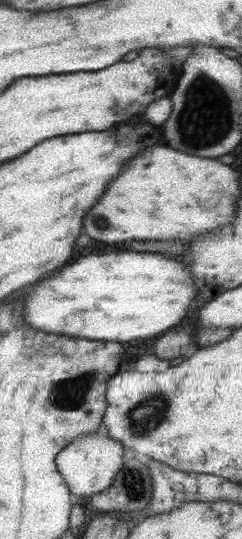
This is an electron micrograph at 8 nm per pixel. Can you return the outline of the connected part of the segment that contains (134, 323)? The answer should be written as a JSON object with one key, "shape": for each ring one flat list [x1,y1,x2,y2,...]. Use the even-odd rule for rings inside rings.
{"shape":[[110,253,110,255,86,255,72,265,66,265,58,275,38,281,38,285,24,297,24,319,30,327,74,335,89,340,118,342,132,339,150,339,184,319,192,299,197,293,192,287,192,277,182,263,166,259,156,253]]}

